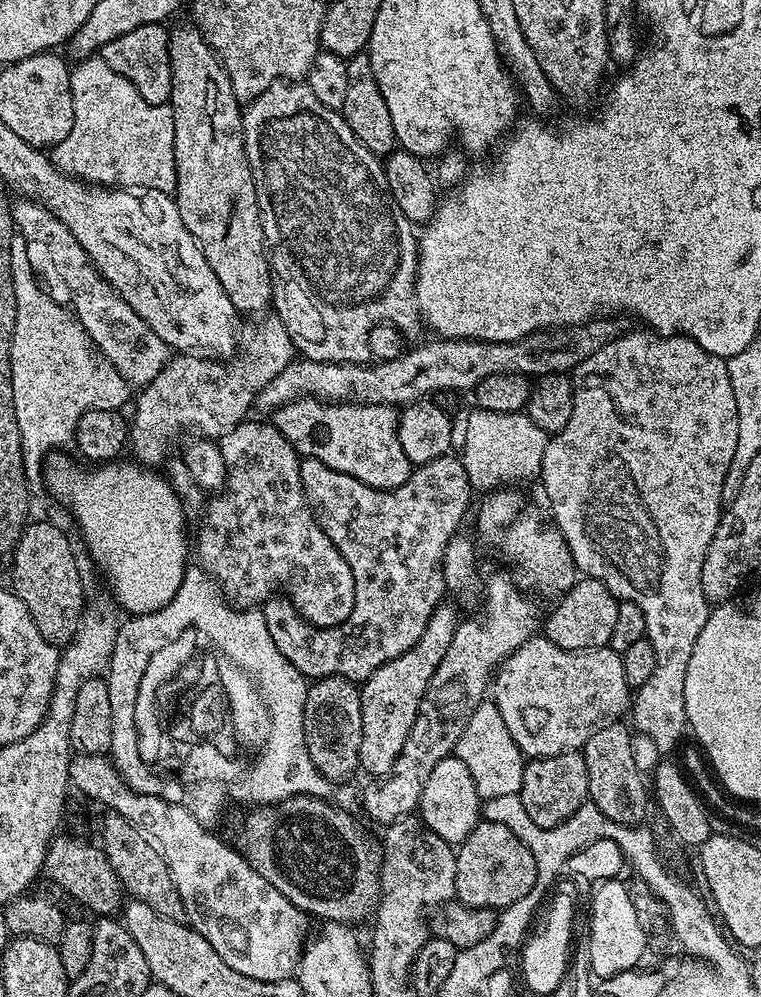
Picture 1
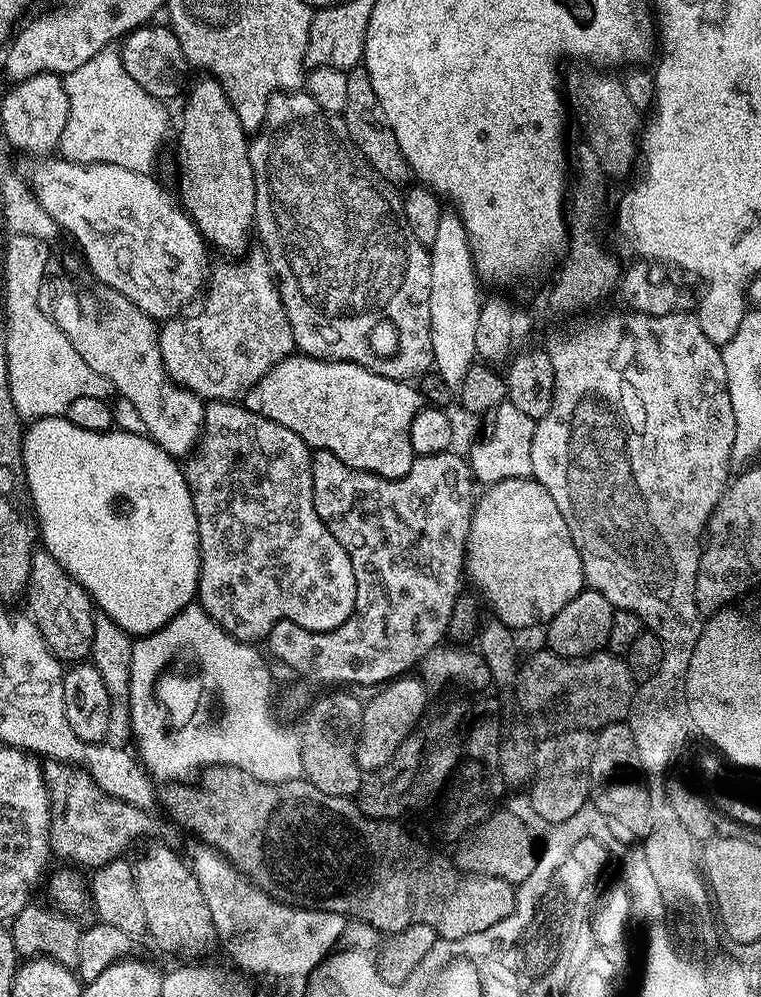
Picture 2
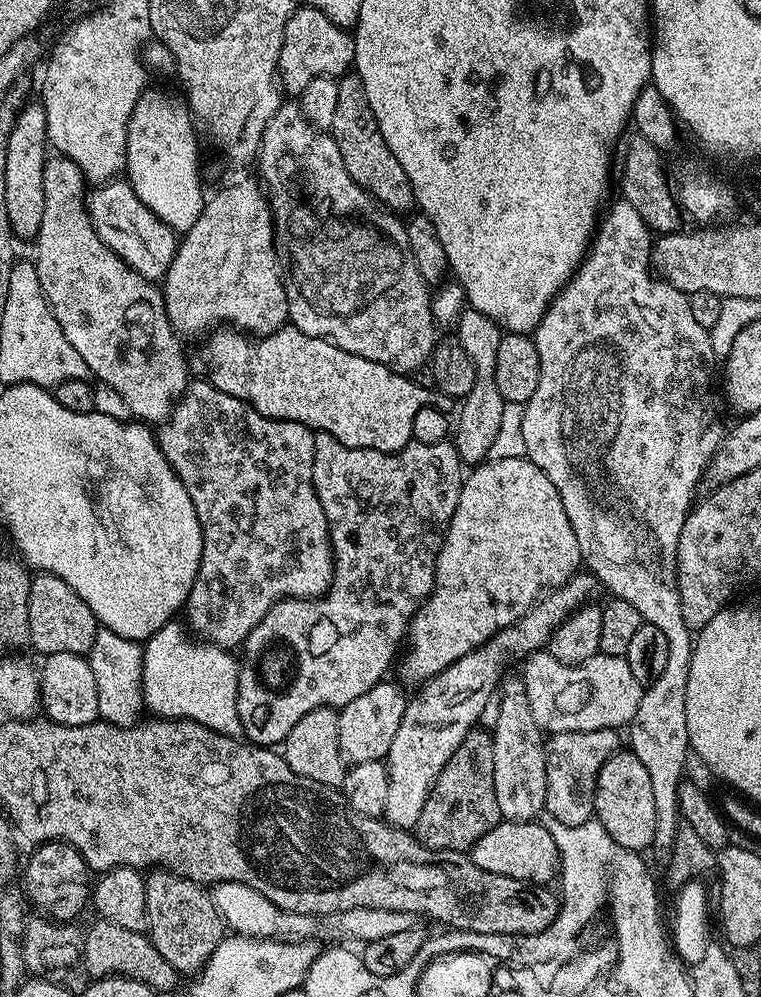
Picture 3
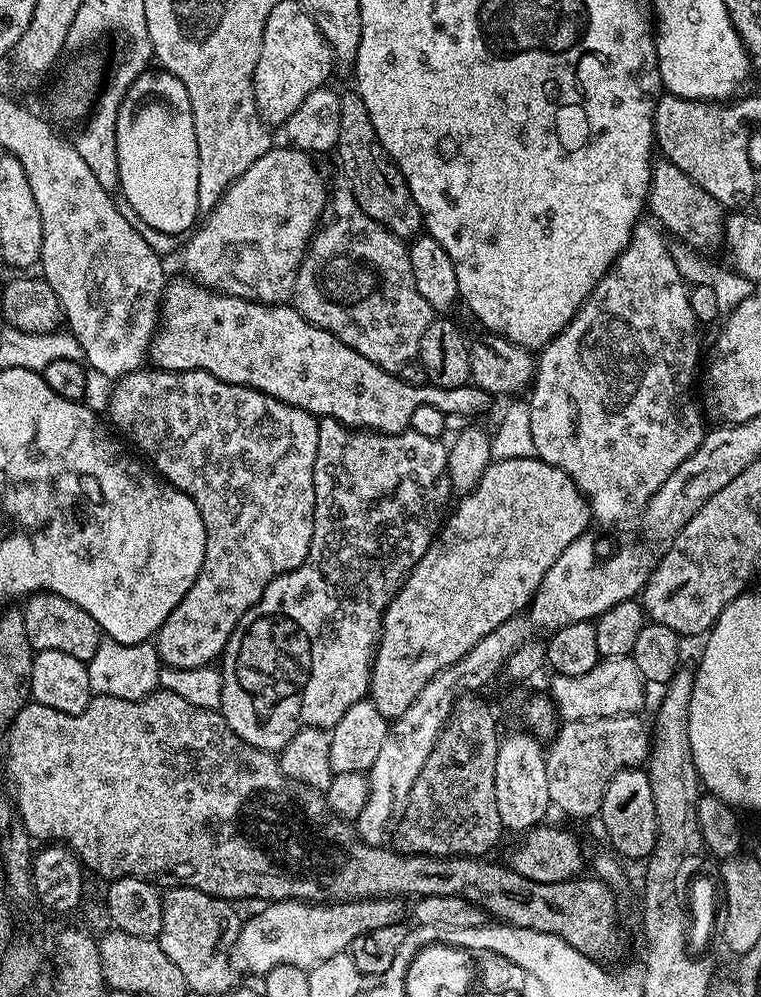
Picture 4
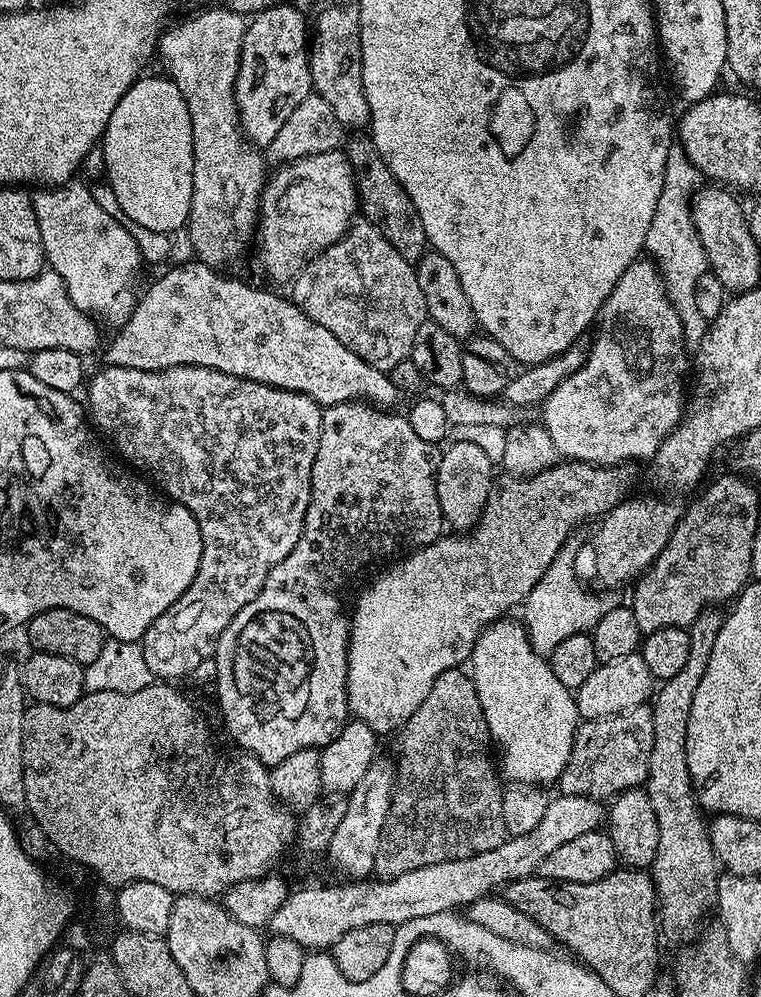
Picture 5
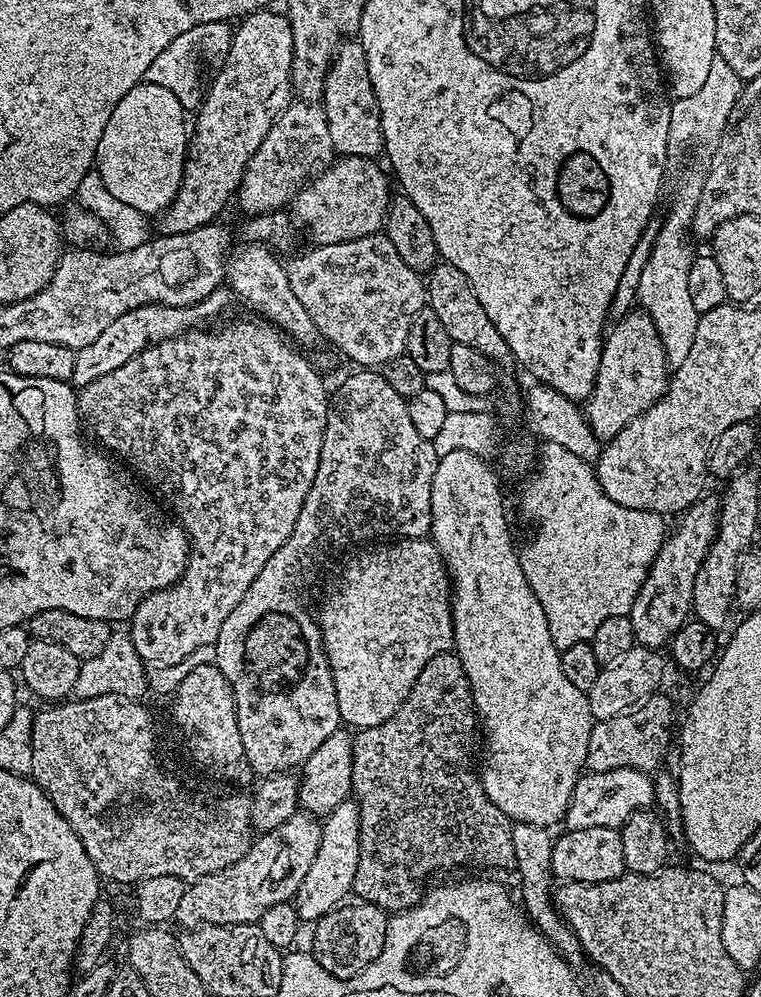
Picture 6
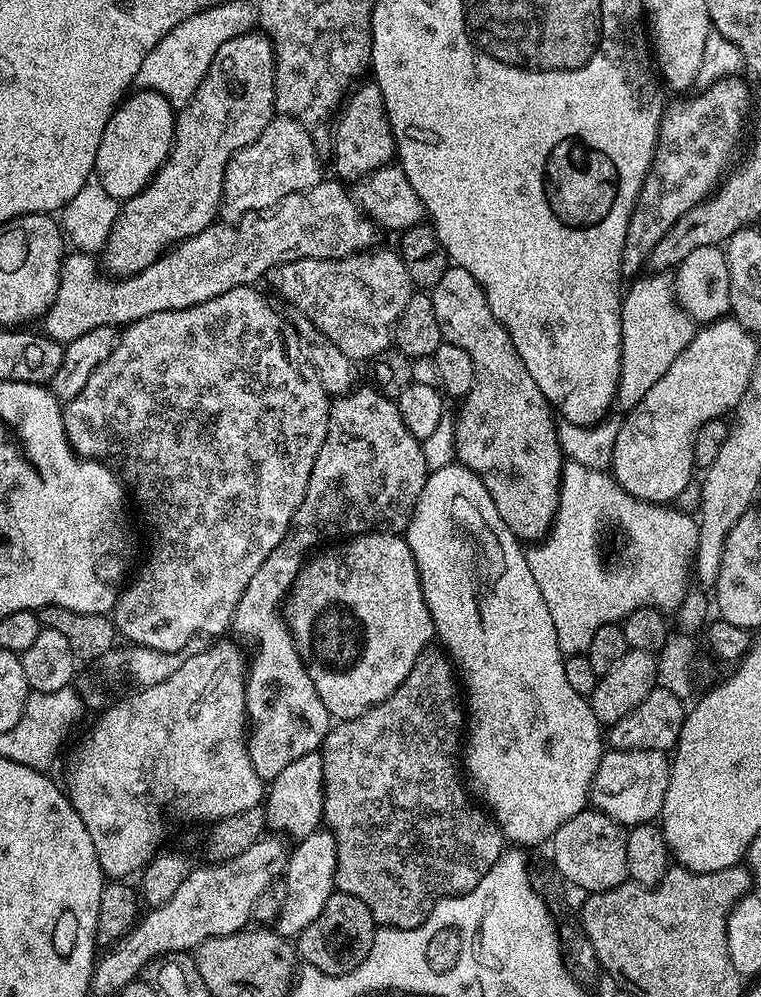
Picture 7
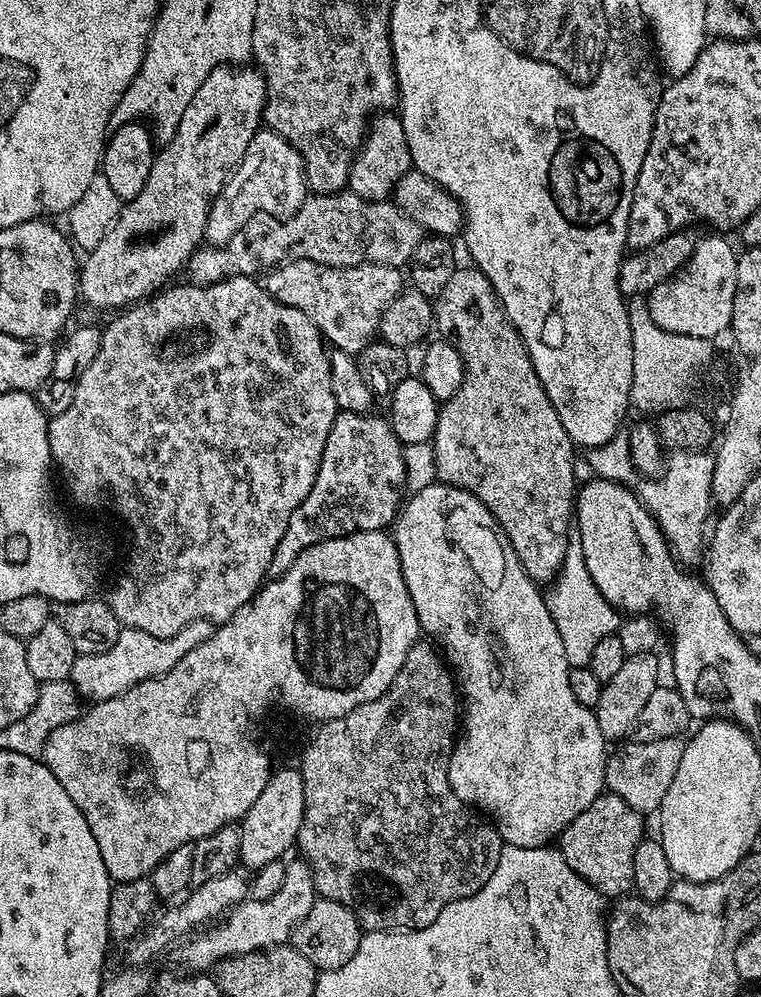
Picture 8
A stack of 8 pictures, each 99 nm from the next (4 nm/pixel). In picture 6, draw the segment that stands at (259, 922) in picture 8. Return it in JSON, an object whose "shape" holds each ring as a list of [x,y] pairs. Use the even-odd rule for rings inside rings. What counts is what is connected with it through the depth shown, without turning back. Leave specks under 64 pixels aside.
{"shape":[[[346,799],[333,812],[323,817],[322,842],[318,846],[318,854],[310,865],[306,878],[302,878],[302,886],[296,891],[294,897],[301,921],[318,921],[328,912],[341,907],[349,899],[348,891],[356,880],[356,871],[359,873],[362,868],[360,813],[359,803]]]}

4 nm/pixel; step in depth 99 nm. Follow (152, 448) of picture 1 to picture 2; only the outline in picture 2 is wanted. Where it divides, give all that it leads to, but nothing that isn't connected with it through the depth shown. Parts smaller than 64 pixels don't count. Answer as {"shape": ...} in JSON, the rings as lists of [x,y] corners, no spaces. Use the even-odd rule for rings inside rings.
{"shape":[[[257,250],[237,264],[220,264],[217,268],[215,265],[207,277],[203,300],[200,313],[190,317],[185,324],[179,324],[181,321],[176,318],[163,321],[159,329],[162,362],[176,384],[195,392],[205,401],[235,401],[294,350],[292,327],[268,262],[268,253]]]}

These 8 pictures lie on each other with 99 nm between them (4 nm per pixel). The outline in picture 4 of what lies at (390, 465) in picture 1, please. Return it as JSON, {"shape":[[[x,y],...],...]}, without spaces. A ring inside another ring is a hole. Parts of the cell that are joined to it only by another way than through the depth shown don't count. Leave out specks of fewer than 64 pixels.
{"shape":[[[181,278],[181,280],[176,281],[173,279],[165,288],[163,300],[160,303],[159,327],[148,348],[148,356],[151,363],[156,363],[153,365],[157,369],[166,372],[205,372],[206,374],[214,374],[214,378],[218,378],[222,382],[253,388],[270,398],[278,398],[290,406],[298,406],[302,410],[311,412],[317,418],[329,416],[338,422],[342,422],[348,428],[359,428],[370,432],[381,432],[382,434],[398,434],[405,431],[411,425],[414,418],[414,410],[418,410],[418,406],[438,406],[445,409],[447,414],[462,414],[465,418],[472,418],[472,416],[478,415],[488,403],[493,403],[494,400],[489,392],[483,392],[481,388],[475,387],[471,383],[454,386],[453,388],[435,388],[429,383],[408,385],[400,380],[398,375],[387,372],[384,368],[374,366],[374,362],[362,358],[362,354],[358,354],[353,348],[343,344],[334,334],[330,334],[326,330],[311,324],[301,312],[296,311],[295,307],[288,304],[259,304],[257,300],[243,300],[237,296],[228,296],[225,292],[214,292],[211,288],[203,288],[201,284],[197,284],[196,281],[187,278]]]}

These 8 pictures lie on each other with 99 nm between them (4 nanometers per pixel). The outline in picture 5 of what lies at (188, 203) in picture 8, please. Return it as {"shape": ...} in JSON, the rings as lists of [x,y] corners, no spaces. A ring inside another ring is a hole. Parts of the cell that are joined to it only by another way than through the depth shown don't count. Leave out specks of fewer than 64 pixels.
{"shape":[[[277,2],[272,8],[264,8],[247,21],[242,46],[240,65],[236,75],[236,107],[240,109],[240,128],[245,136],[257,146],[274,142],[274,134],[282,130],[282,122],[294,114],[302,98],[313,95],[312,75],[308,58],[310,55],[310,24],[292,4]]]}

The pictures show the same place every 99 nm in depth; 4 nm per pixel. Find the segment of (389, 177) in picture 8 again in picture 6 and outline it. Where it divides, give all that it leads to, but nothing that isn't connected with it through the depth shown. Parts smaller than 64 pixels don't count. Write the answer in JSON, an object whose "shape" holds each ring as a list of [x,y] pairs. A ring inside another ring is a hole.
{"shape":[[[349,38],[336,49],[332,64],[324,79],[322,107],[330,126],[332,151],[337,157],[366,156],[376,158],[383,153],[382,122],[378,110],[378,98],[374,98],[374,86],[370,82],[370,66],[366,66],[366,50],[359,39]]]}

